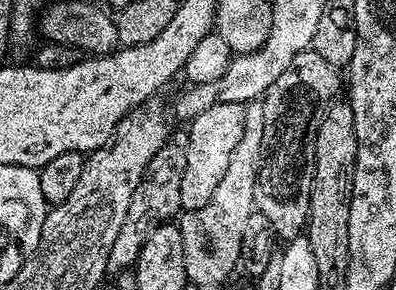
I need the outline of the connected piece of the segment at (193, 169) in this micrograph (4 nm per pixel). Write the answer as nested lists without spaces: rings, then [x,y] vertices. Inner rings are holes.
[[[217,103],[212,109],[204,109],[200,117],[189,120],[190,131],[185,132],[188,162],[184,169],[184,178],[180,180],[180,205],[182,211],[201,209],[208,205],[212,192],[220,180],[224,178],[224,169],[228,169],[228,161],[232,161],[232,153],[236,145],[240,145],[240,137],[244,137],[244,117],[246,107],[240,103]]]

